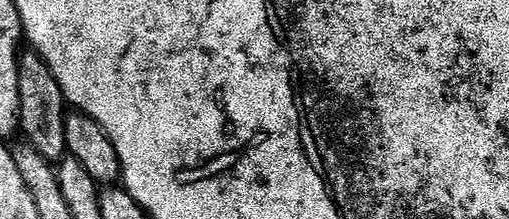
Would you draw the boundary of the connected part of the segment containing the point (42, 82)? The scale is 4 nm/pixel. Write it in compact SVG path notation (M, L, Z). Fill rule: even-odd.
M25 51L18 56L19 71L19 115L21 116L20 132L25 133L24 140L35 151L50 163L60 162L66 156L67 131L65 118L67 102L59 83L55 83L55 75L51 75L51 67L43 63L43 59L32 51Z

